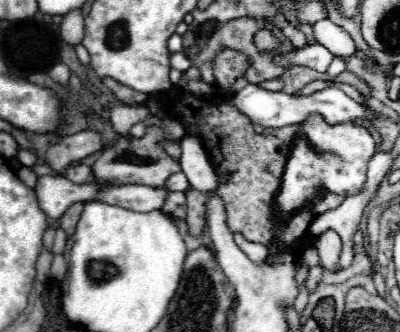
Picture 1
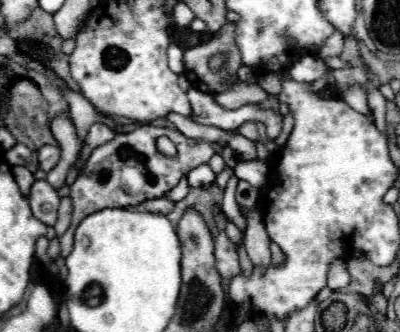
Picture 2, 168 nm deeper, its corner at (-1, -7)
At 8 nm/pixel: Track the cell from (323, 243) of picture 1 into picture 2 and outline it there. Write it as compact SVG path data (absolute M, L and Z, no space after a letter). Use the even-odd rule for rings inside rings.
M332 260L328 268L328 288L330 290L340 290L350 284L350 272L348 272L348 262L346 260Z

